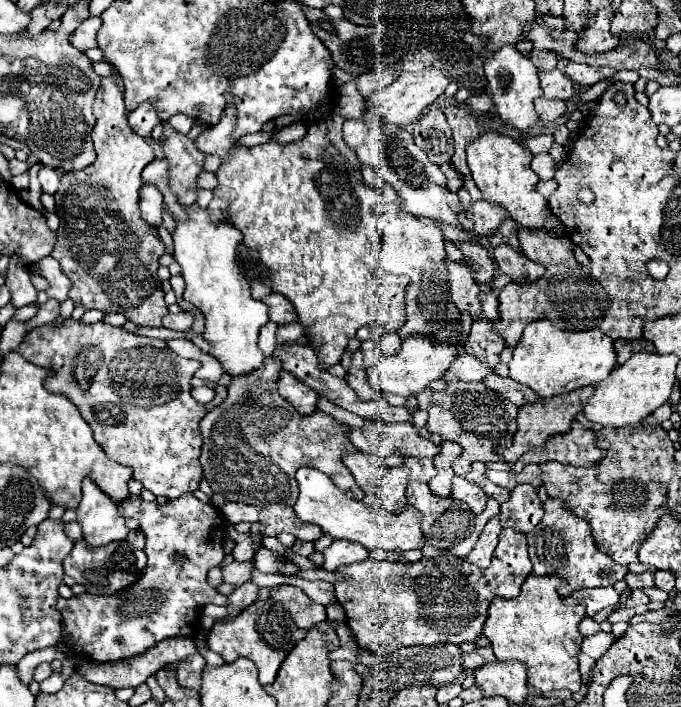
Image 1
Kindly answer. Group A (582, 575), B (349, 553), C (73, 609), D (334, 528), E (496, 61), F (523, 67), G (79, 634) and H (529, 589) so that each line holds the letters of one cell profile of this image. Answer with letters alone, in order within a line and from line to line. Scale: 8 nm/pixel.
A
B
C G
D
E F
H

